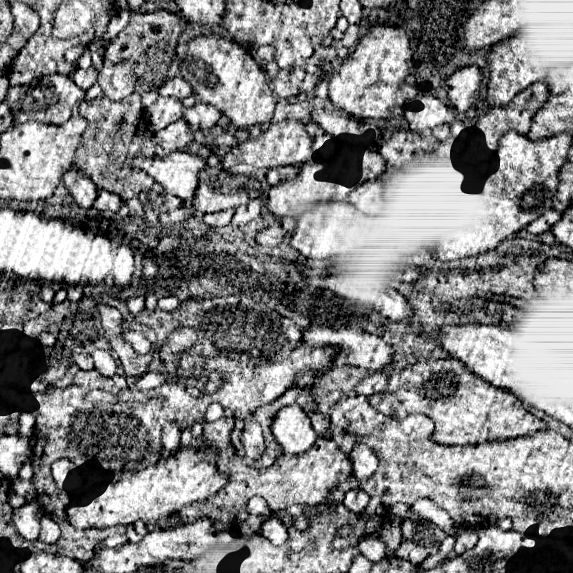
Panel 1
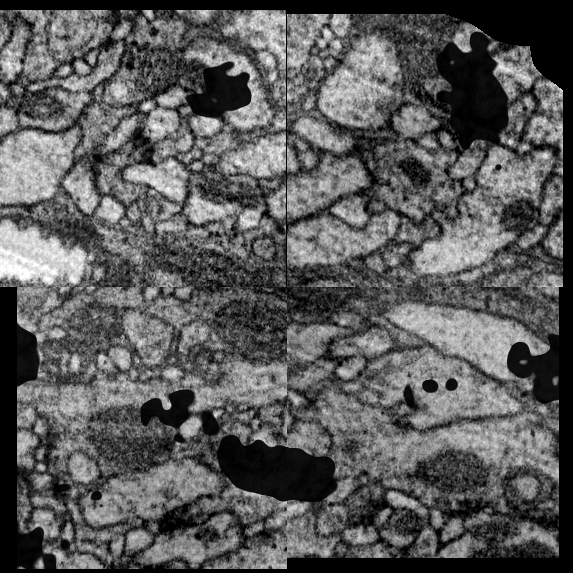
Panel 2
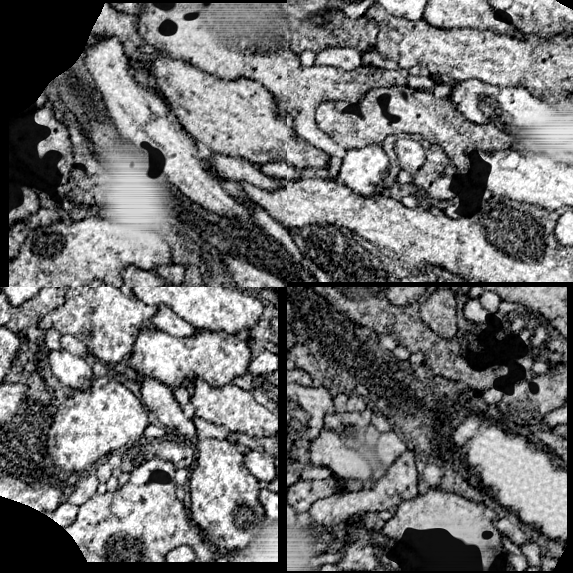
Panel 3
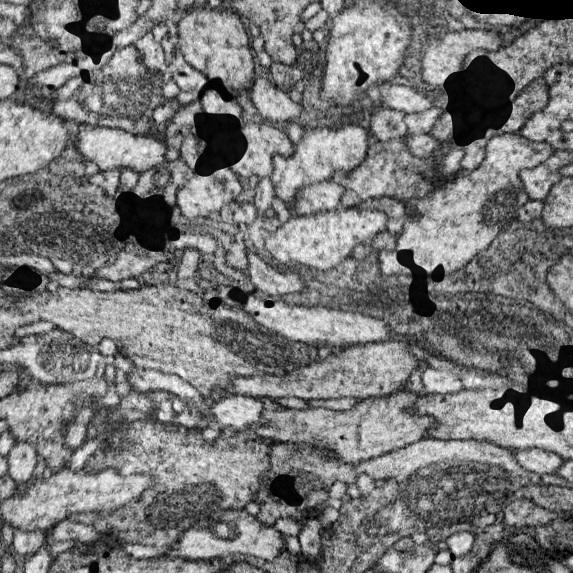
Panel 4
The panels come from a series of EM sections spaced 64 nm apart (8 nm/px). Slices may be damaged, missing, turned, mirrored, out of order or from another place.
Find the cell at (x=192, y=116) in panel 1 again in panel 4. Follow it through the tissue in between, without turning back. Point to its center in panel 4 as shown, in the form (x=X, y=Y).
(x=216, y=105)

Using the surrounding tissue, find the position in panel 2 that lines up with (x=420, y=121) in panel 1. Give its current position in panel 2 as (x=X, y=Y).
(x=409, y=134)

